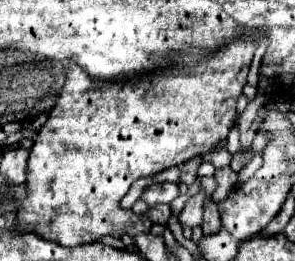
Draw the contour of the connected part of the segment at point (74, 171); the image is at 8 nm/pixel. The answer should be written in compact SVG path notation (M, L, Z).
M242 37L238 41L234 41L232 45L228 45L228 49L216 53L210 61L204 61L196 67L190 69L172 69L170 73L162 73L162 77L150 77L150 81L134 81L134 85L110 85L110 81L106 81L106 85L94 85L94 81L90 81L90 75L80 67L80 65L72 65L66 71L66 83L56 99L56 105L52 107L52 111L48 113L48 121L42 125L42 129L38 131L38 137L30 149L30 159L28 159L28 197L22 203L22 209L18 211L18 227L22 229L22 225L34 233L38 233L44 239L50 239L54 243L60 245L82 245L82 243L94 243L96 239L100 239L102 235L138 235L138 233L148 233L152 223L148 217L144 215L136 215L132 211L124 211L120 209L120 199L128 193L130 185L140 179L140 177L148 177L148 175L156 175L168 167L180 165L196 155L204 155L208 153L212 147L216 147L218 141L226 139L230 129L234 127L234 121L238 117L236 113L236 103L238 97L242 95L242 89L246 85L246 77L248 77L248 69L252 63L252 55L256 51L256 43L254 37Z

